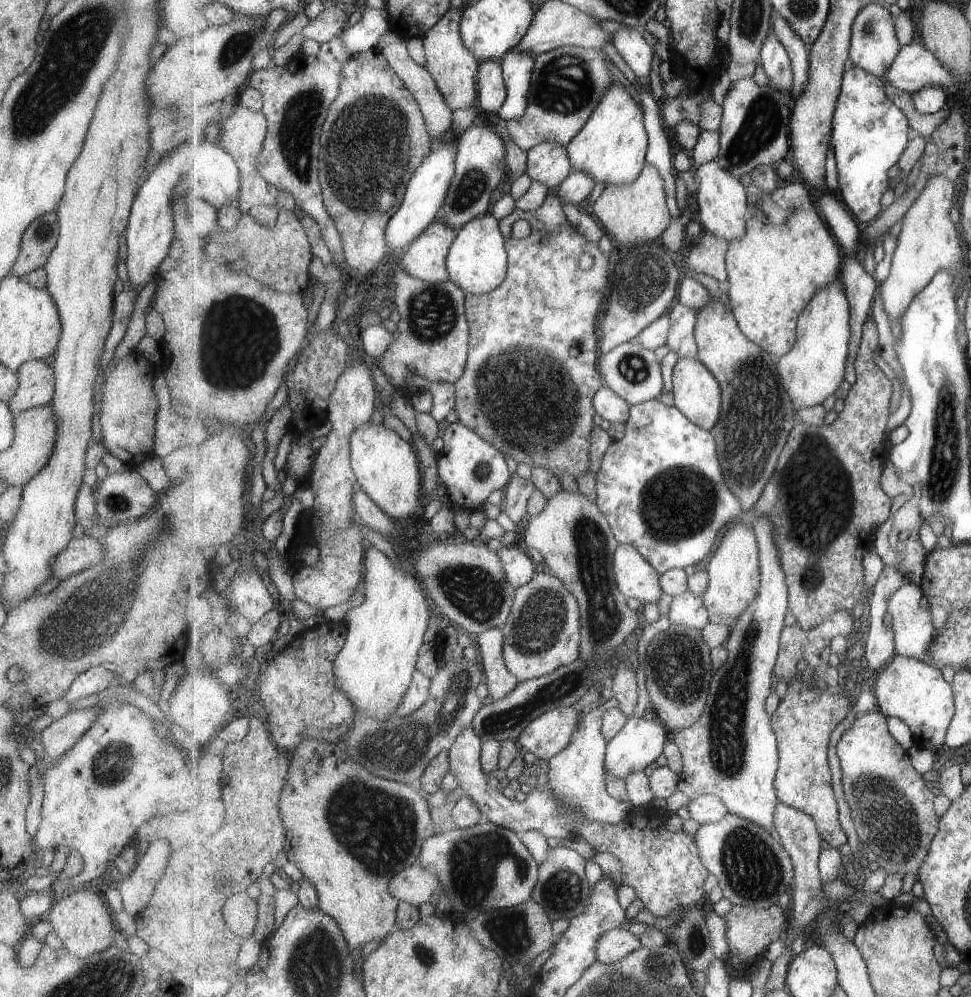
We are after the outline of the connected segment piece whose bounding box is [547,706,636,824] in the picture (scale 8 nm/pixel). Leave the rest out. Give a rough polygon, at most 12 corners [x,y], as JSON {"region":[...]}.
{"region":[[607,706],[579,712],[547,785],[563,806],[617,824],[636,809],[607,790]]}

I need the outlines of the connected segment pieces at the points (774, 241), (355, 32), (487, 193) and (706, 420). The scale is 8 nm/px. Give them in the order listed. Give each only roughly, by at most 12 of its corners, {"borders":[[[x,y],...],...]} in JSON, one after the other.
{"borders":[[[806,184],[731,240],[729,306],[781,358],[842,248]],[[369,5],[338,36],[351,55],[376,49],[389,12]],[[489,126],[457,142],[456,174],[435,222],[460,230],[491,211],[507,148]],[[699,358],[674,366],[674,403],[713,431],[722,389]]]}

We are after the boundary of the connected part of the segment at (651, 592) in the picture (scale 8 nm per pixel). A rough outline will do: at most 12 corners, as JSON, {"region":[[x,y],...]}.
{"region":[[631,544],[614,563],[619,591],[661,600],[661,575]]}

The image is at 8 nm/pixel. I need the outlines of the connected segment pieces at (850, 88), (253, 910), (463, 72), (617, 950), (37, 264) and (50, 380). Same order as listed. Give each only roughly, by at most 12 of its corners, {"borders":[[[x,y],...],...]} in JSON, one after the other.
{"borders":[[[850,66],[833,122],[841,195],[883,212],[914,136],[882,79]],[[246,892],[231,896],[223,910],[241,938],[254,935],[258,902]],[[453,8],[423,37],[427,70],[455,111],[478,103],[480,61]],[[619,927],[599,938],[597,958],[611,965],[642,947],[641,940]],[[56,212],[23,232],[10,274],[44,268],[58,236]],[[49,360],[23,362],[16,393],[13,416],[50,405],[55,376]]]}

